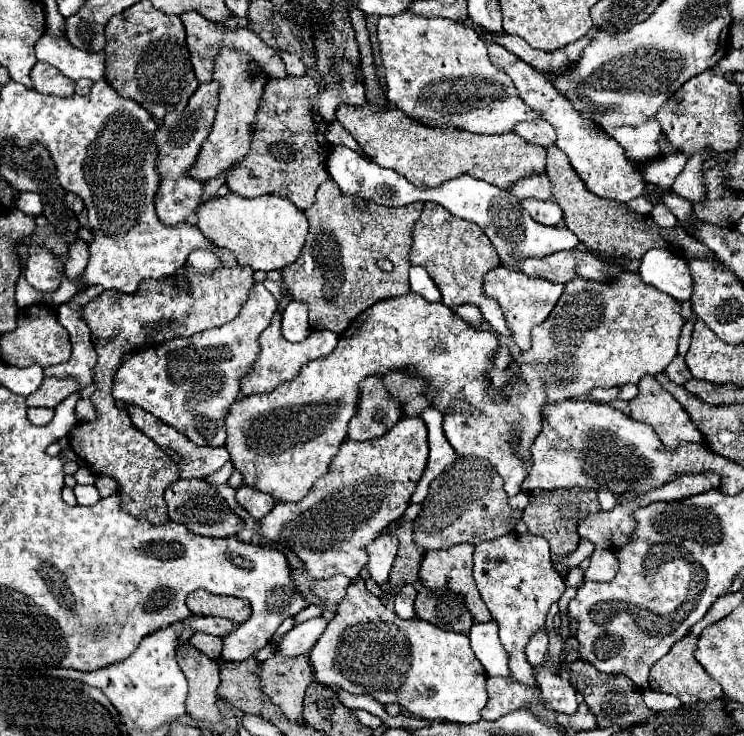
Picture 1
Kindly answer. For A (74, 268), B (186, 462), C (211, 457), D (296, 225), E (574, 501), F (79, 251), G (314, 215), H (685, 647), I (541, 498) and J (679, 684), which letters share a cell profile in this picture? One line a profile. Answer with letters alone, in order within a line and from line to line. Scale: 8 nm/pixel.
A F
B C
D
E I
G
H J

